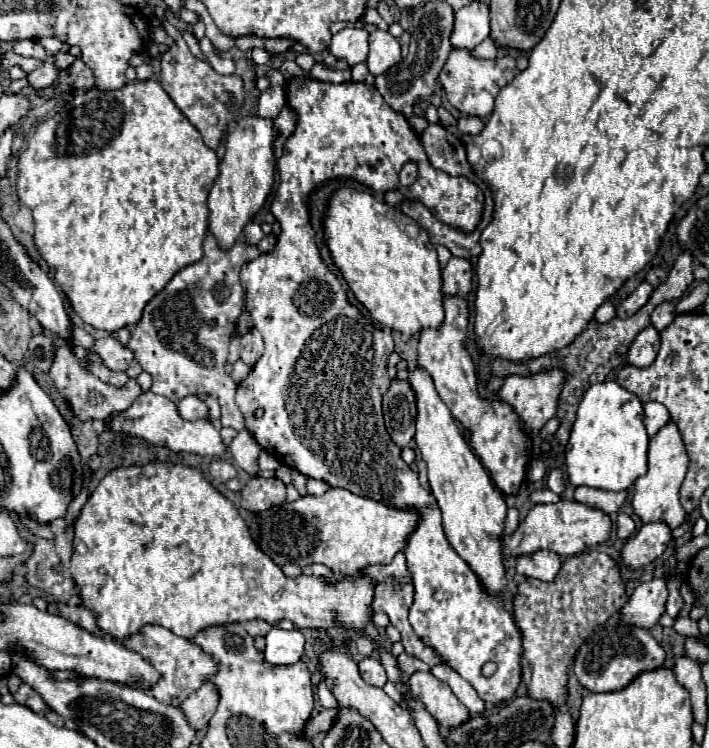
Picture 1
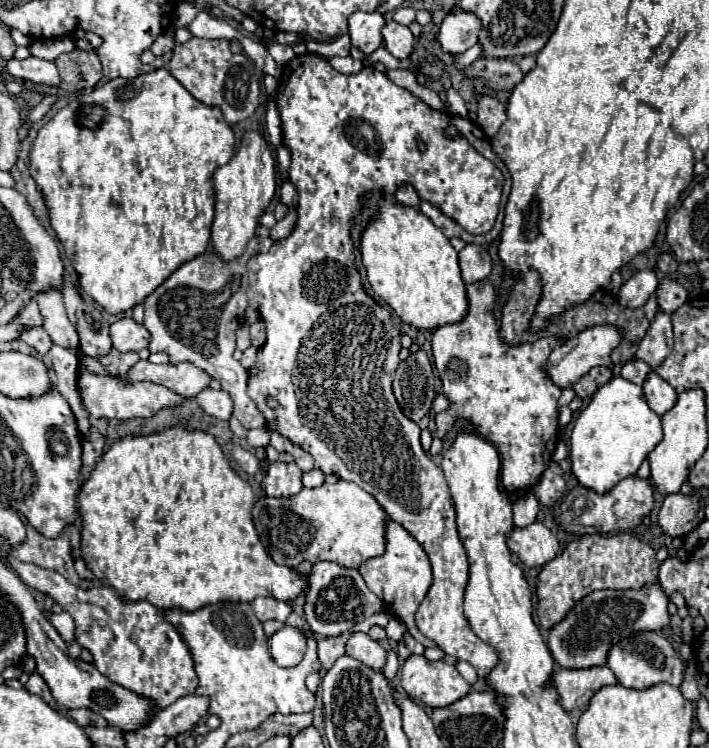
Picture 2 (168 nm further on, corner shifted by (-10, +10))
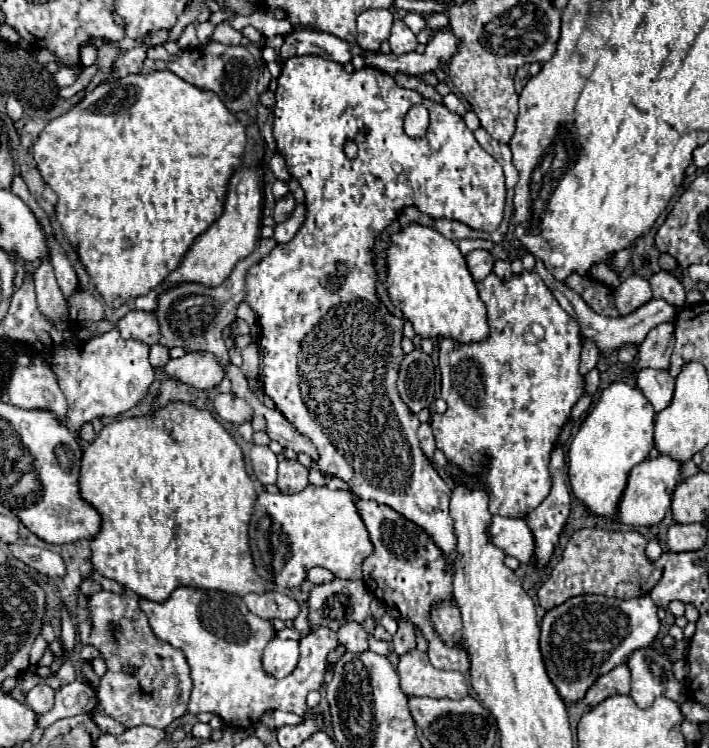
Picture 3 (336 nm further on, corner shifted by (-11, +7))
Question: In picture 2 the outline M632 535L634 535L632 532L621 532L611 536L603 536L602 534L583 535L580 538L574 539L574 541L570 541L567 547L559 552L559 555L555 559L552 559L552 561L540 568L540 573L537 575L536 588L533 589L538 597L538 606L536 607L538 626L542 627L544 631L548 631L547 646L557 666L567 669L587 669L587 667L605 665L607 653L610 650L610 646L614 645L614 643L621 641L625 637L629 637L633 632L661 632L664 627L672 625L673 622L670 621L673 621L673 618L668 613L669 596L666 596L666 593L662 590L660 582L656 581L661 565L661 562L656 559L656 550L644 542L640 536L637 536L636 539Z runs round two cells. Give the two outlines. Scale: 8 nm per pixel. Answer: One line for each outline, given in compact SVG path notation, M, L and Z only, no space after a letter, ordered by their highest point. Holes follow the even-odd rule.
M617 533L611 536L602 534L583 535L570 541L559 555L540 568L536 588L538 597L536 613L538 626L544 631L566 618L572 607L586 595L598 590L641 589L658 579L661 562L656 559L656 550L634 533Z
M659 581L644 585L641 589L593 591L593 593L578 601L566 615L566 618L548 631L547 646L552 658L555 660L555 664L562 668L587 669L587 667L605 665L607 653L610 650L610 646L614 645L614 643L629 637L633 632L661 632L664 627L672 625L673 622L670 621L673 621L673 618L668 613L668 604L669 596L666 596L666 593L664 593Z

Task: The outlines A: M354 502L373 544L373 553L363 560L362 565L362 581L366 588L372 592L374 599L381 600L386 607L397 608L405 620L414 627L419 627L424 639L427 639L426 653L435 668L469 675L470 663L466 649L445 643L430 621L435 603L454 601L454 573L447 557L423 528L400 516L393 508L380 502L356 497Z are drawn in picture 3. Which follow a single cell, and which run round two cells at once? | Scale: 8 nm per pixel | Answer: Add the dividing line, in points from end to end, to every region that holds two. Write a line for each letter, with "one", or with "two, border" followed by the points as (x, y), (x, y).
A: one

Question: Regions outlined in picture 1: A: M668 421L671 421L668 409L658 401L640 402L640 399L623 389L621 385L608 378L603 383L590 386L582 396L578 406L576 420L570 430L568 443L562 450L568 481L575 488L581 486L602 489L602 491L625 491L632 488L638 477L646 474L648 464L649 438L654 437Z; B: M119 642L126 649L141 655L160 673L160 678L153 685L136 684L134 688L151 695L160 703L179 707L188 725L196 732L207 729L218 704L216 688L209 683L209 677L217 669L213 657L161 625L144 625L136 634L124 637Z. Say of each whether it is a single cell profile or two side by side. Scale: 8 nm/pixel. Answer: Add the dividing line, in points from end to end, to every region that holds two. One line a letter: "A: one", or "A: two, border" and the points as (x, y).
A: two, border (643, 403), (642, 420), (649, 437)
B: two, border (208, 682), (204, 682), (179, 706)

